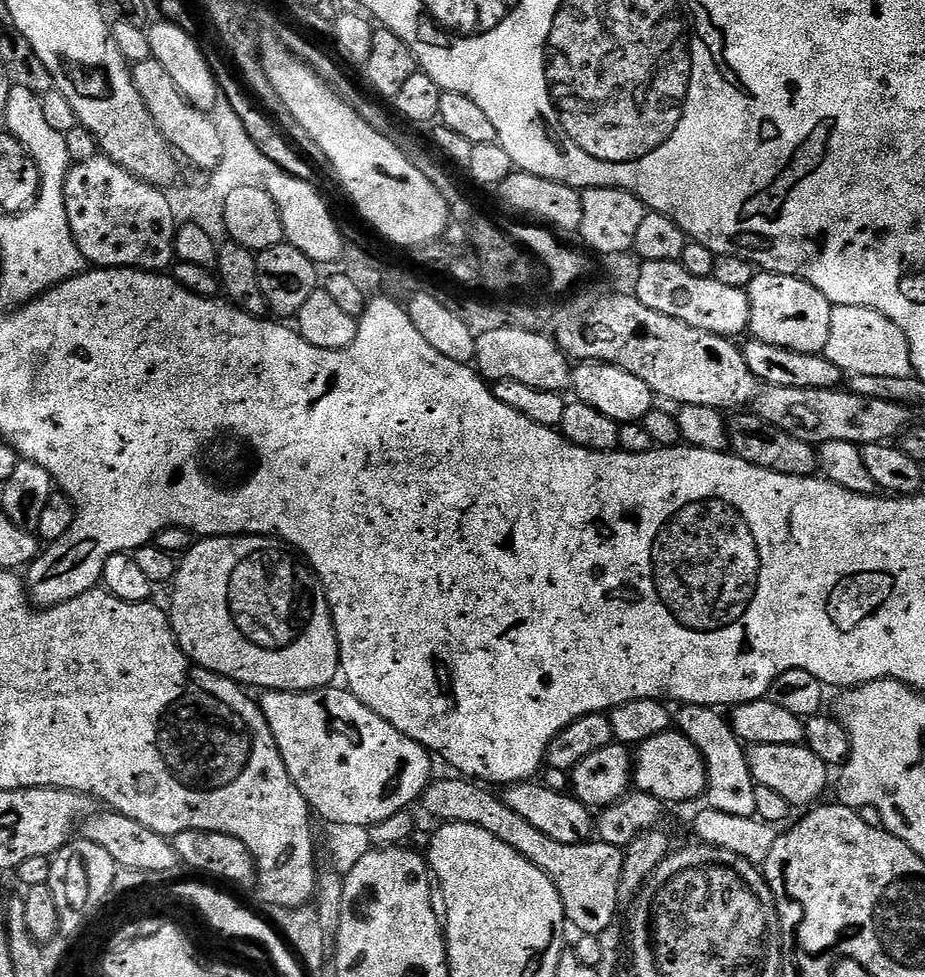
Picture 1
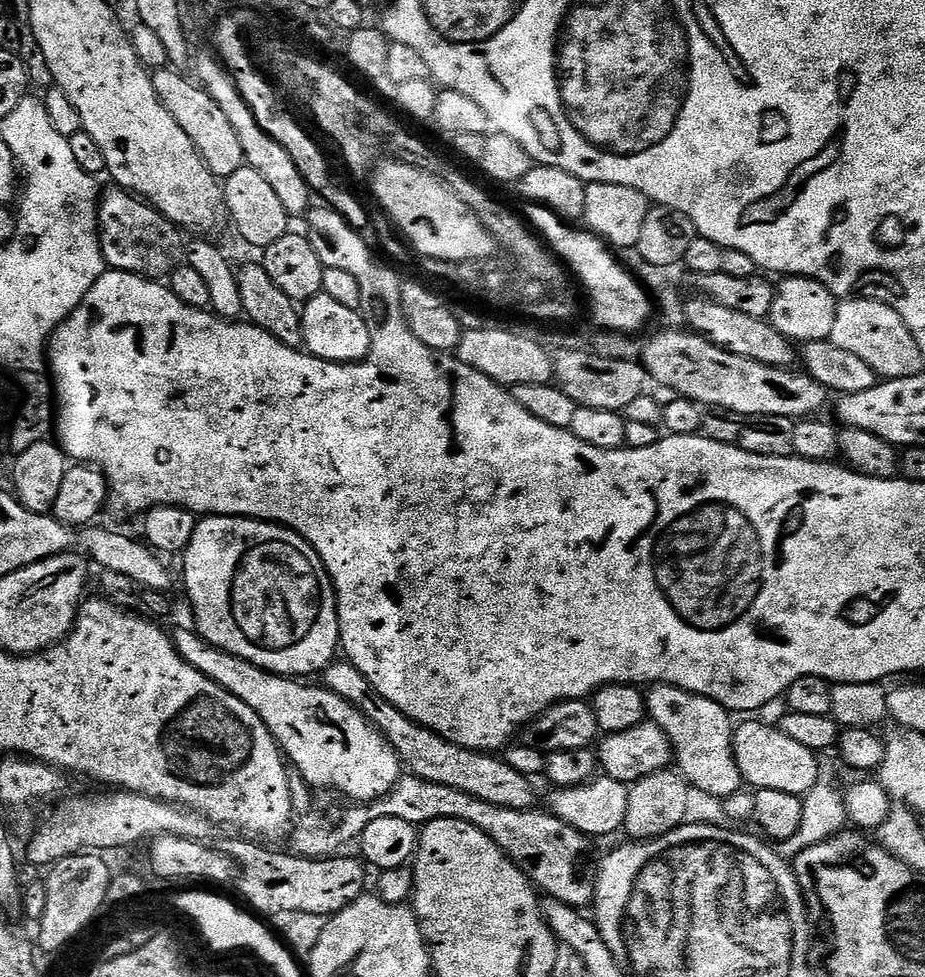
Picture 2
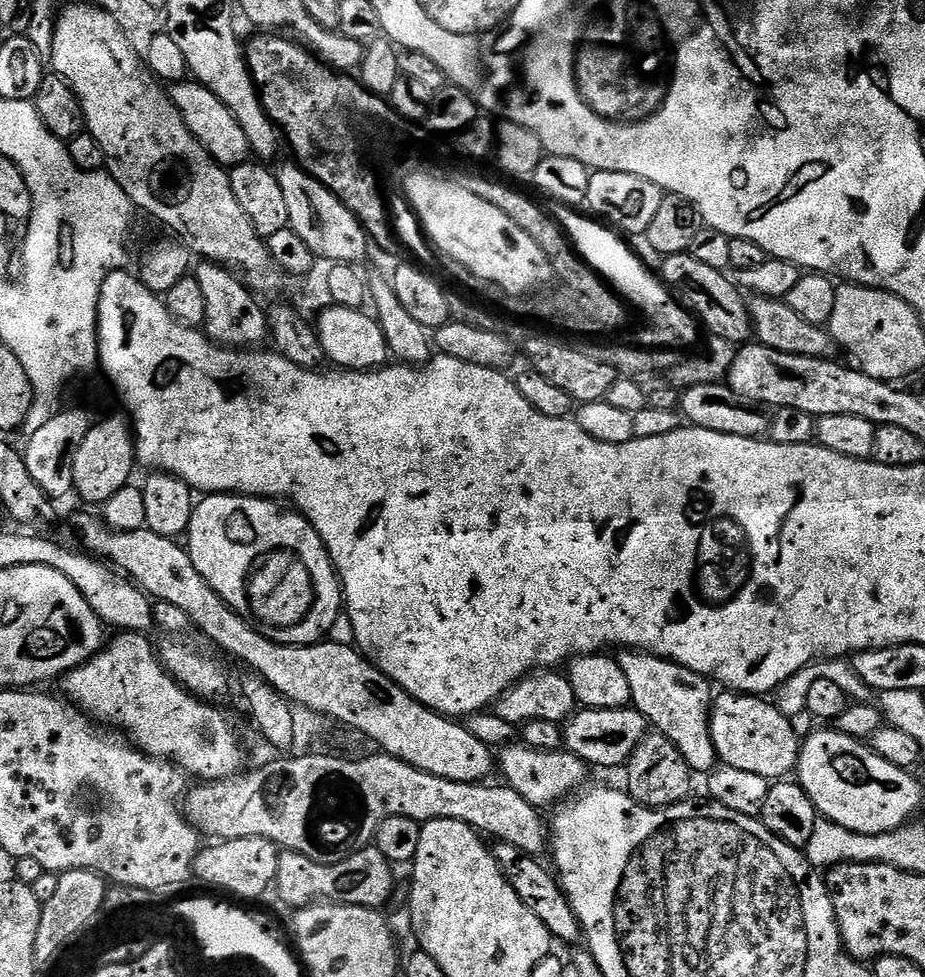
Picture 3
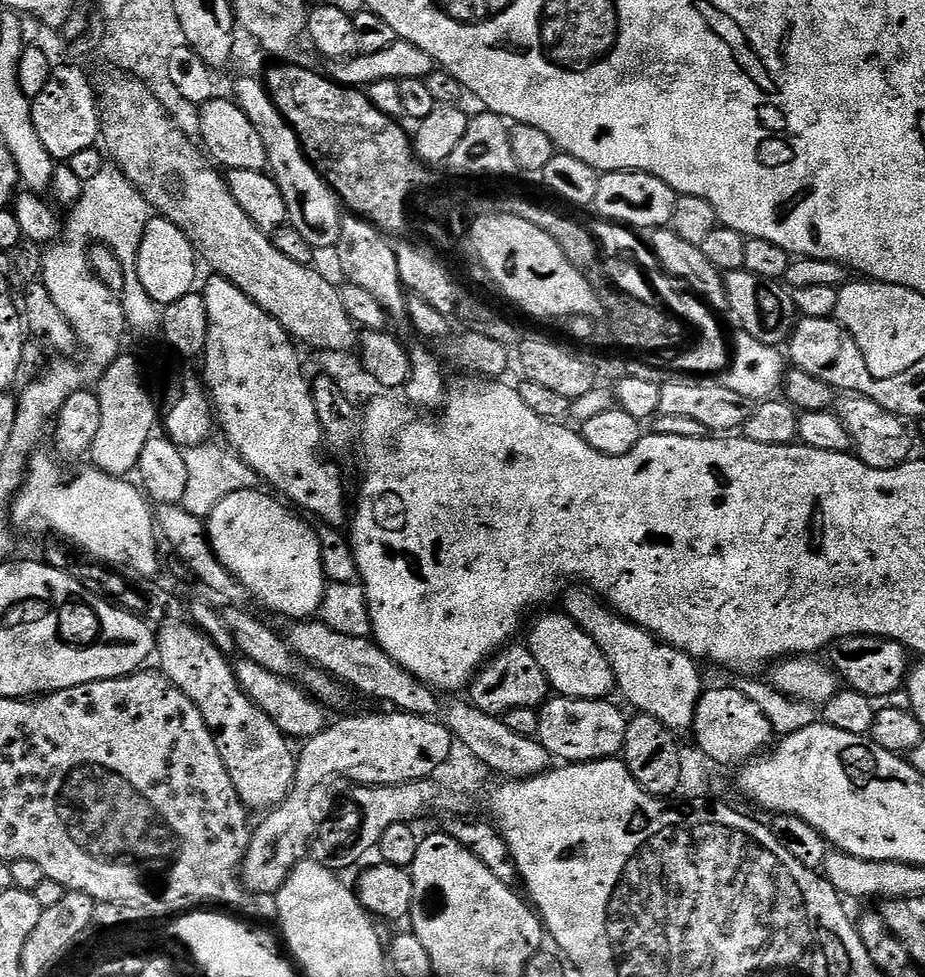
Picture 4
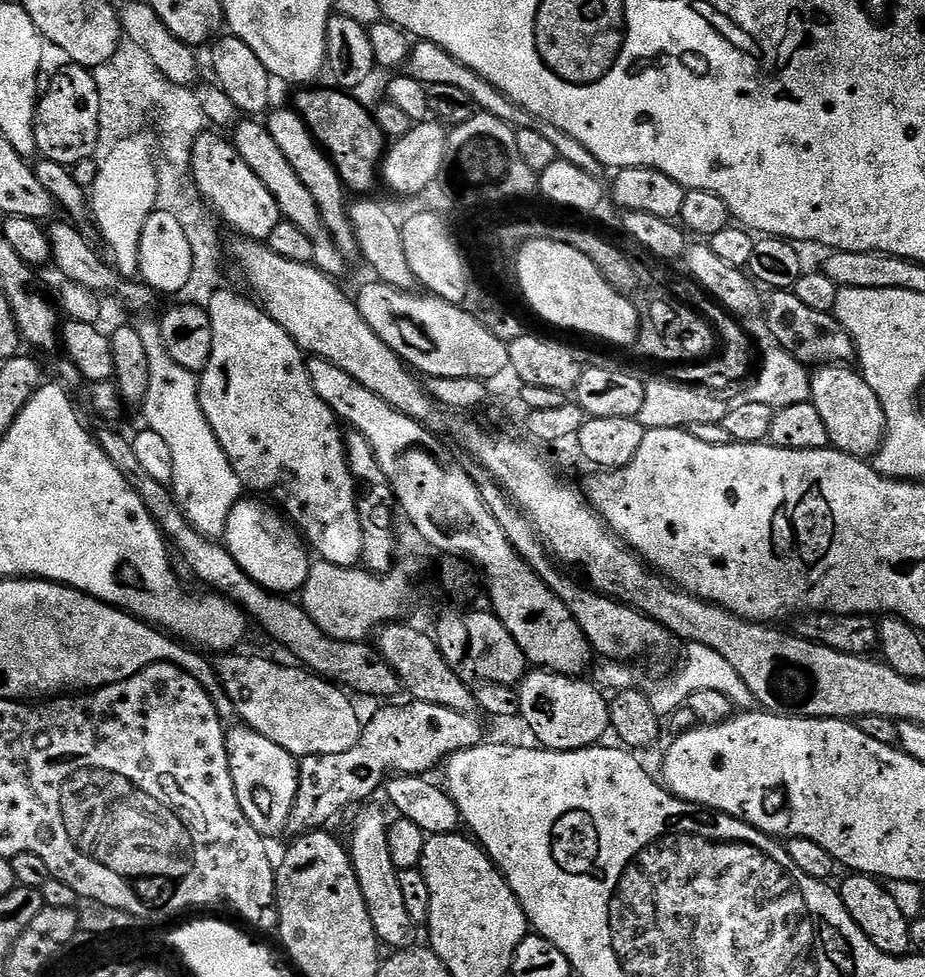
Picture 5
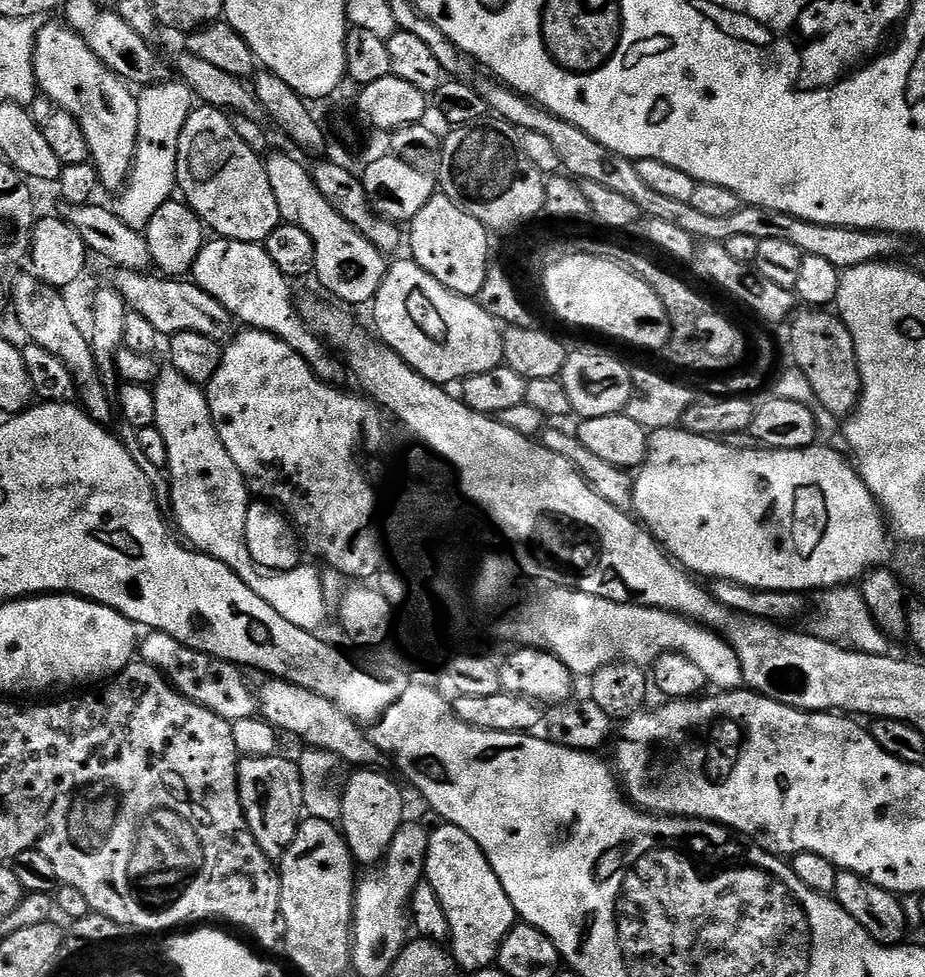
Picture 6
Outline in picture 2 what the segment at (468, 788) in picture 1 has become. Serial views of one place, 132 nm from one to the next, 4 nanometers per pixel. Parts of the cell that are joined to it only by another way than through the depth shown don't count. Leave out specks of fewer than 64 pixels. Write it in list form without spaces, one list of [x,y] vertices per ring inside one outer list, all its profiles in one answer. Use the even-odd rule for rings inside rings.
[[[411,774],[401,775],[399,782],[394,785],[391,792],[383,796],[381,800],[375,801],[375,803],[376,818],[393,816],[394,818],[402,818],[406,822],[417,826],[429,824],[431,820],[461,820],[462,822],[470,822],[470,826],[485,832],[527,874],[528,879],[532,881],[533,885],[545,897],[557,900],[558,902],[566,902],[572,908],[579,908],[581,910],[587,909],[587,904],[589,907],[593,903],[594,872],[593,869],[588,869],[589,837],[584,836],[578,830],[574,830],[574,826],[562,822],[557,816],[552,815],[547,810],[536,812],[537,810],[532,808],[510,810],[506,806],[494,806],[490,802],[482,802],[462,790],[450,790],[450,786],[426,782],[421,776],[413,776]]]

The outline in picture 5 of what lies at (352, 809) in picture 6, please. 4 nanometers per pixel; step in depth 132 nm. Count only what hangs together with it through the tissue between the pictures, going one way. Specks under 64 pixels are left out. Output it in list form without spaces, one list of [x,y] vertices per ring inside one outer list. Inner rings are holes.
[[[363,808],[359,809],[361,812],[357,814],[356,825],[352,828],[350,855],[354,874],[358,878],[358,886],[362,890],[362,898],[366,902],[366,910],[370,914],[370,922],[376,931],[377,941],[385,945],[388,943],[389,949],[399,950],[413,943],[414,925],[410,918],[410,910],[406,906],[406,898],[402,894],[396,858],[390,850],[388,841],[390,816],[380,808]]]

